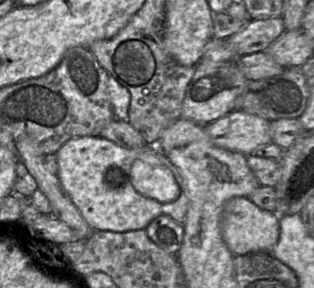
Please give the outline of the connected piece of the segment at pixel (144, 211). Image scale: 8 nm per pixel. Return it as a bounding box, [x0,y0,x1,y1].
[55,136,188,232]

